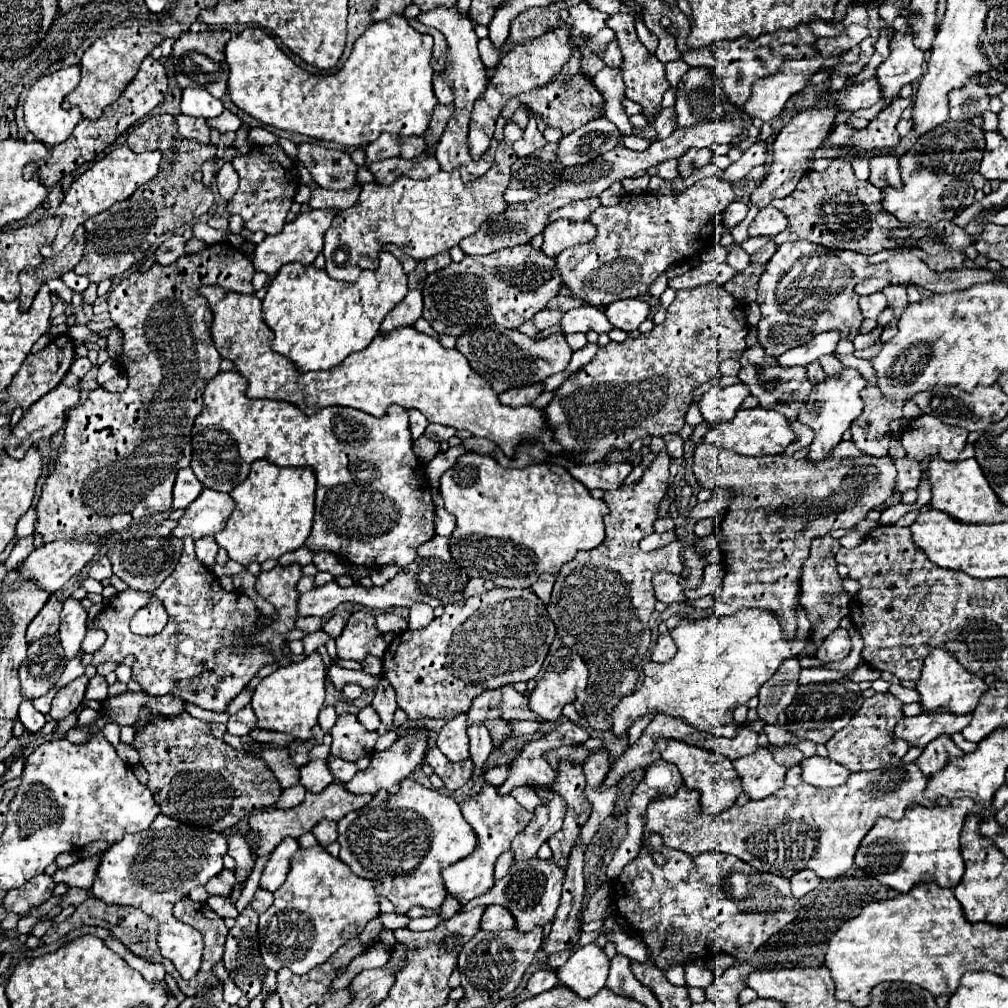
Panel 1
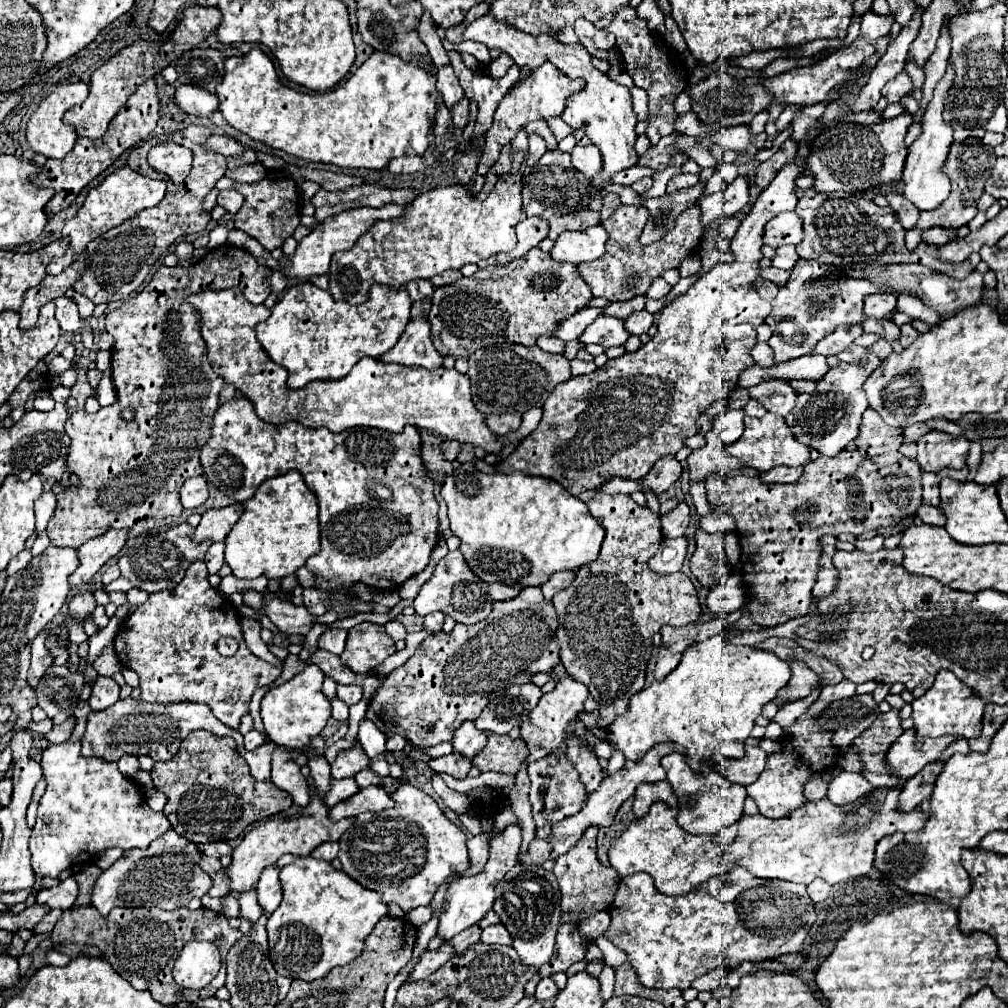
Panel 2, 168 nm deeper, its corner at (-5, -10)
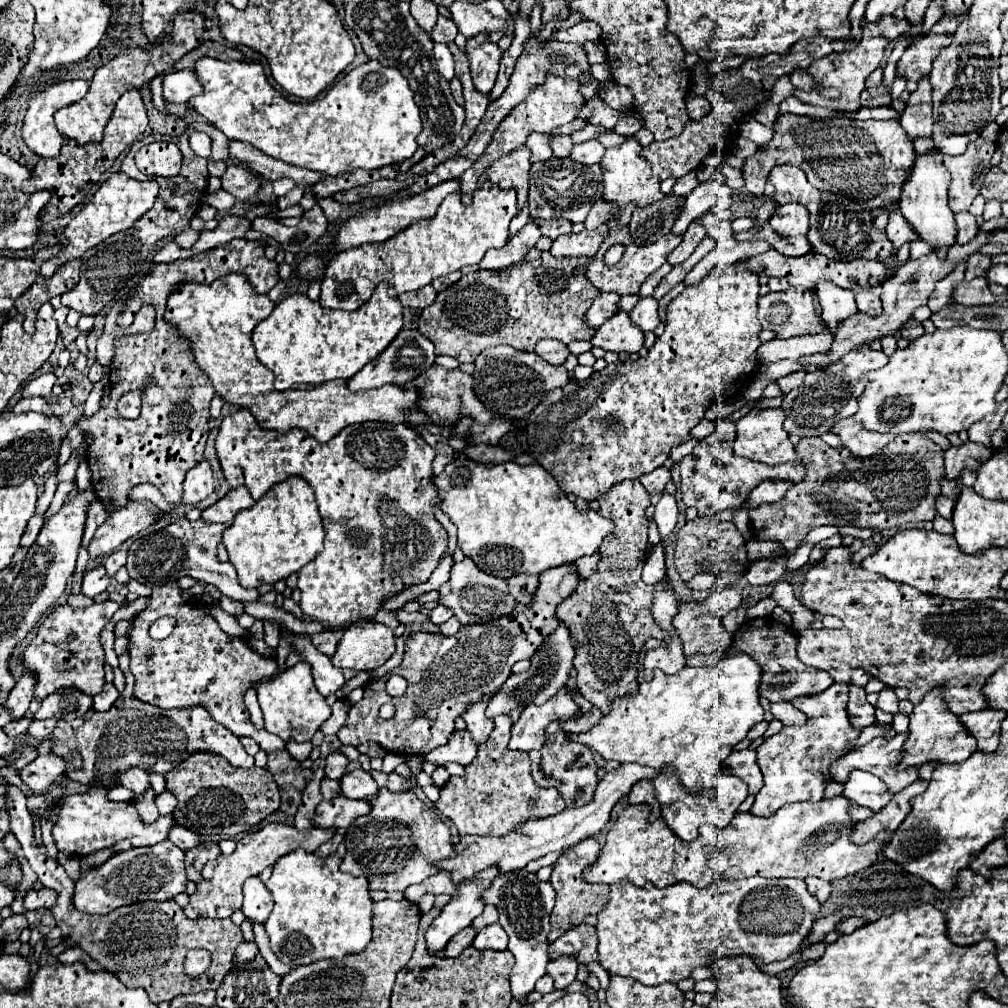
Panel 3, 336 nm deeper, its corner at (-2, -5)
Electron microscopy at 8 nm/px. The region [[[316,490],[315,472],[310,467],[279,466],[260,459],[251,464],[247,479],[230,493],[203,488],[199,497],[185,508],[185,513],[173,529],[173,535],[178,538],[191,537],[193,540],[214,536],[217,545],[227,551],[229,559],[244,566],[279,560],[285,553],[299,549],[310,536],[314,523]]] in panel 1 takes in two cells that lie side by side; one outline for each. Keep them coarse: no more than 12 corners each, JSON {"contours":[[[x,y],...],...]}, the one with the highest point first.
{"contours":[[[260,459],[214,536],[229,559],[299,549],[314,523],[310,467]],[[203,488],[173,535],[193,540],[225,529],[230,493]]]}

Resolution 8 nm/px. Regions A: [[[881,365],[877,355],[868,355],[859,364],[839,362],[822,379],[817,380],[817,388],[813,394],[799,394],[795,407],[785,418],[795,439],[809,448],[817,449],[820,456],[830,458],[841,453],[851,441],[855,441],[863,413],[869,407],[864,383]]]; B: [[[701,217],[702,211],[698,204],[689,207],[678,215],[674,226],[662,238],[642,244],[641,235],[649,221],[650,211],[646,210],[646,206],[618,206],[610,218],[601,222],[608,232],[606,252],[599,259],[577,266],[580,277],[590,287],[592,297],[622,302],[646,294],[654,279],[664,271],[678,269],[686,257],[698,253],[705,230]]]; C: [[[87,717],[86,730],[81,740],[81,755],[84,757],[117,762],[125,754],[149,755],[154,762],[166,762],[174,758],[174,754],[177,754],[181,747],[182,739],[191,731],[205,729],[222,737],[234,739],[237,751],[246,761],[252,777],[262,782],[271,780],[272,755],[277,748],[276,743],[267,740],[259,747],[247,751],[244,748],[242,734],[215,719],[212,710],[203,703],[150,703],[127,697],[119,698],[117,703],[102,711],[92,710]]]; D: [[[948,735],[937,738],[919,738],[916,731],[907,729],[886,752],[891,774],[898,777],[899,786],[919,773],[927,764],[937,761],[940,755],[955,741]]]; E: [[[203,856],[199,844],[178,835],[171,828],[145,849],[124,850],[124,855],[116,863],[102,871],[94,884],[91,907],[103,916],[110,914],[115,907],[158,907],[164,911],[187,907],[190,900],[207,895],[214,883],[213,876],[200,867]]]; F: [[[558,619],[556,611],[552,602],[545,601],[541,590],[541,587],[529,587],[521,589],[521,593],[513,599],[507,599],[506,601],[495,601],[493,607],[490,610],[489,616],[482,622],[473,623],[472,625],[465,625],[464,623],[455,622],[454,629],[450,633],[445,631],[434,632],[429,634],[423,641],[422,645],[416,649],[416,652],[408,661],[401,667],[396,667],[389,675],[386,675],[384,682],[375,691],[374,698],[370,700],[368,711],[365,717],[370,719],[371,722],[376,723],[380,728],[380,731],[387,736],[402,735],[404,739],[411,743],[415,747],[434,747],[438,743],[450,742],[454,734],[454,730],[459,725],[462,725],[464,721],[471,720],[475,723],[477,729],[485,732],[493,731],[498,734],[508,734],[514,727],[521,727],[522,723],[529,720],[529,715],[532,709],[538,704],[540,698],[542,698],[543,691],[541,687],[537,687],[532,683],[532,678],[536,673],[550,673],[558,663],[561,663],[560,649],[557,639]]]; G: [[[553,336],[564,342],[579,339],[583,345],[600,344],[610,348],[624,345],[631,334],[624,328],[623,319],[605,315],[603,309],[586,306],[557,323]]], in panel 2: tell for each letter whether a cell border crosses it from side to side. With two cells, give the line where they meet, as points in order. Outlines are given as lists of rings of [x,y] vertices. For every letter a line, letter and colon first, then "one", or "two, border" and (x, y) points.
A: one
B: one
C: one
D: one
E: one
F: two, border (531, 682), (513, 684), (507, 687), (485, 706), (474, 721)
G: two, border (602, 314), (585, 327), (579, 338)

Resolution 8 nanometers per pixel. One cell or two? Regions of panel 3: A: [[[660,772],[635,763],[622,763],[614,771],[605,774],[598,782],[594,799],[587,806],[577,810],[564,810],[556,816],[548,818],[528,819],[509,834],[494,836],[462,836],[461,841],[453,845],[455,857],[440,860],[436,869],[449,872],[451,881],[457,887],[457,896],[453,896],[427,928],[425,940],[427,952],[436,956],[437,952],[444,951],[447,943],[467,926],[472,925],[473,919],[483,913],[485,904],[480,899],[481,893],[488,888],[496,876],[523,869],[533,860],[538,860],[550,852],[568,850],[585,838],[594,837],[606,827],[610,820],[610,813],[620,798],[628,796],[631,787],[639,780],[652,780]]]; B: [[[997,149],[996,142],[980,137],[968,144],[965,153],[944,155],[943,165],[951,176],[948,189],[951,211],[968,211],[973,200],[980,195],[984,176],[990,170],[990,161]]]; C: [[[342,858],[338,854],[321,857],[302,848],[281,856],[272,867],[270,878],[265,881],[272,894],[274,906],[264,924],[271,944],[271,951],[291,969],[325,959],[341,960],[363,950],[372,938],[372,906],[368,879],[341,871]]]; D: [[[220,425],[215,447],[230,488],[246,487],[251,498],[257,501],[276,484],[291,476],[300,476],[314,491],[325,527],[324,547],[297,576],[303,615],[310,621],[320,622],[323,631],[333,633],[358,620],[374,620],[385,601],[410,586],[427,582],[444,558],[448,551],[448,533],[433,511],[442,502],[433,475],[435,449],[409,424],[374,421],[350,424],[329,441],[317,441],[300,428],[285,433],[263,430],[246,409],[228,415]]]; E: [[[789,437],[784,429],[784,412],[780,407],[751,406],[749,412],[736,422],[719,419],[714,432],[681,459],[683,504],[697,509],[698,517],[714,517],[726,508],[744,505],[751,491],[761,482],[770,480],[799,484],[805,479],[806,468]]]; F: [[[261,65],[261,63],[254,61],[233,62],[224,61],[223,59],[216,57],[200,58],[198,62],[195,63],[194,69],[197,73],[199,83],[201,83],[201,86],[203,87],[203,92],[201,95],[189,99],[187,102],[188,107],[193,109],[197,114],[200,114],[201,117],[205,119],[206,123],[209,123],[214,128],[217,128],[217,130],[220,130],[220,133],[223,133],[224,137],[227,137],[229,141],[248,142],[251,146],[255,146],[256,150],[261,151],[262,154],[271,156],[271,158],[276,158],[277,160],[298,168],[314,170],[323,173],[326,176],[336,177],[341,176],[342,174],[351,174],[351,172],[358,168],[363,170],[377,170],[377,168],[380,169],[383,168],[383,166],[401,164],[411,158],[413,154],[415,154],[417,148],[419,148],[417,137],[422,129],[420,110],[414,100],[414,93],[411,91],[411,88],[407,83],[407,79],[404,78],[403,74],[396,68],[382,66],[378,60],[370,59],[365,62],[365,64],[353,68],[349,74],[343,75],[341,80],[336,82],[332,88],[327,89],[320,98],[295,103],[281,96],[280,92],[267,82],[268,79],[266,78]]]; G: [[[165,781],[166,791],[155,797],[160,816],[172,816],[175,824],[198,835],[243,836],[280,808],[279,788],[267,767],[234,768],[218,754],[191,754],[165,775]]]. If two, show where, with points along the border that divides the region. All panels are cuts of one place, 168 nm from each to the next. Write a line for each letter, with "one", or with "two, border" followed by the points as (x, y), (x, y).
A: two, border (499, 874), (493, 866), (488, 866), (473, 878), (460, 882), (456, 886)
B: one
C: one
D: one
E: two, border (735, 422), (735, 437), (732, 449), (737, 455), (770, 465), (801, 461)
F: one
G: two, border (166, 791), (170, 791), (177, 800), (172, 815)

